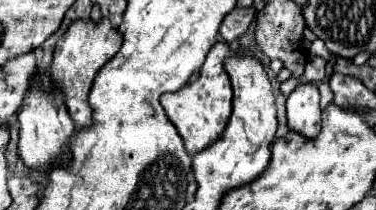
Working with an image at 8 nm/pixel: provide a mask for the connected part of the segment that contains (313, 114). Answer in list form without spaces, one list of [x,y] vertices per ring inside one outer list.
[[[301,83],[287,97],[287,123],[291,131],[297,131],[309,139],[321,131],[321,107],[319,87],[315,83]]]

